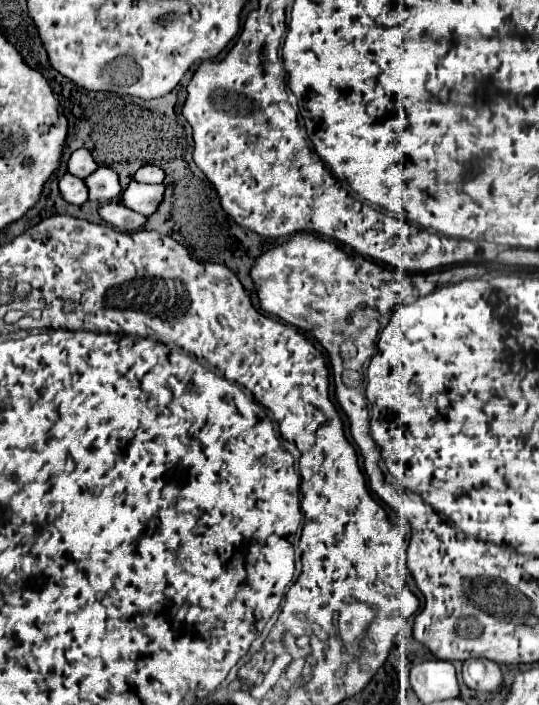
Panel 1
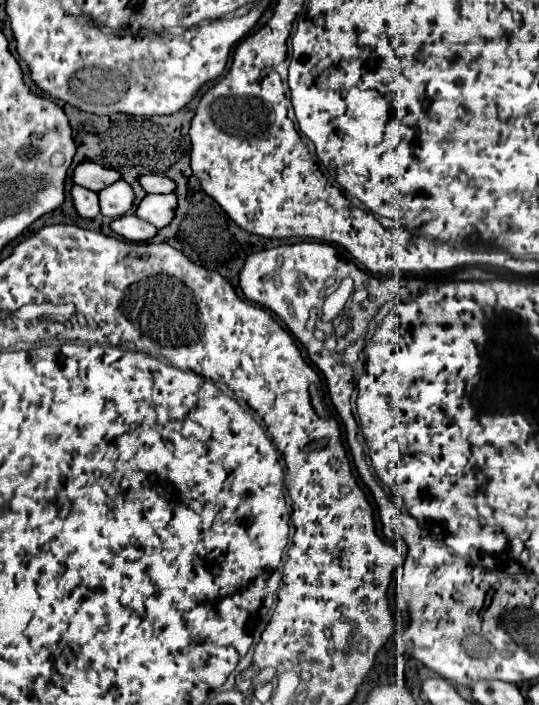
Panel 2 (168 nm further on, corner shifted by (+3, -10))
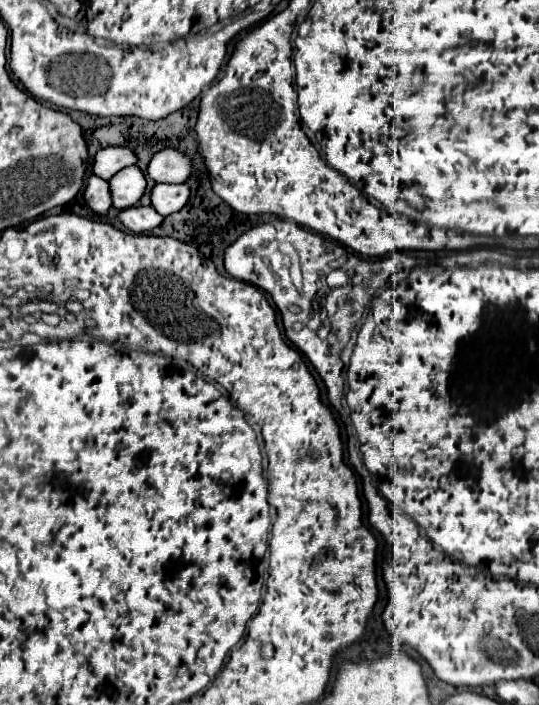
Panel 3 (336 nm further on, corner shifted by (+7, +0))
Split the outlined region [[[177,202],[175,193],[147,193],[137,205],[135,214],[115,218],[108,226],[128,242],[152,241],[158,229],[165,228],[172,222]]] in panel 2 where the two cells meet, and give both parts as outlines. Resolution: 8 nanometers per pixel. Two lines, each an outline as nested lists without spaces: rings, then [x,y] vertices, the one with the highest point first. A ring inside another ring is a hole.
[[[147,193],[145,198],[137,205],[135,216],[144,222],[153,224],[157,229],[162,229],[172,222],[177,202],[177,195],[175,193]]]
[[[125,214],[115,218],[108,226],[123,239],[135,243],[152,241],[158,232],[156,226],[140,220],[135,214]]]

